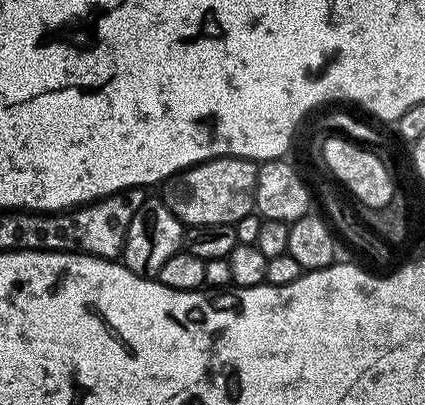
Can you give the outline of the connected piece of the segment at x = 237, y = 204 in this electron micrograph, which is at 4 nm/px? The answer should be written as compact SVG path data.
M222 156L175 172L161 185L161 199L184 225L233 224L256 211L255 191L259 164L240 156Z

